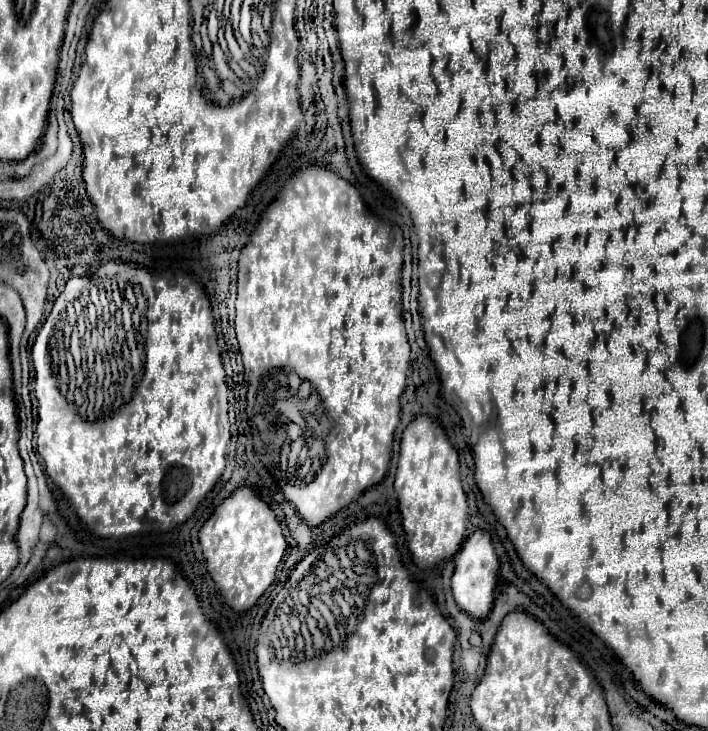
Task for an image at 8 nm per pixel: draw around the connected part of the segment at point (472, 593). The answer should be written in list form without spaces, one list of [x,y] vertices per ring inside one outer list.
[[[474,532],[460,548],[460,554],[456,554],[456,570],[452,576],[452,596],[456,604],[470,614],[474,620],[484,620],[494,604],[494,588],[496,588],[496,578],[498,578],[498,556],[494,552],[494,546],[490,542],[488,532]]]

